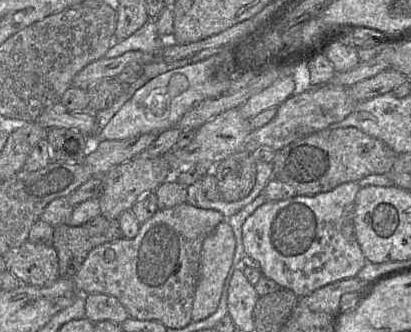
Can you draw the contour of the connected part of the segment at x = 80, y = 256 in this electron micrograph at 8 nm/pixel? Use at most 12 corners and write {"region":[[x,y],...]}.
{"region":[[103,215],[54,228],[60,278],[74,278],[99,245],[123,238]]}

